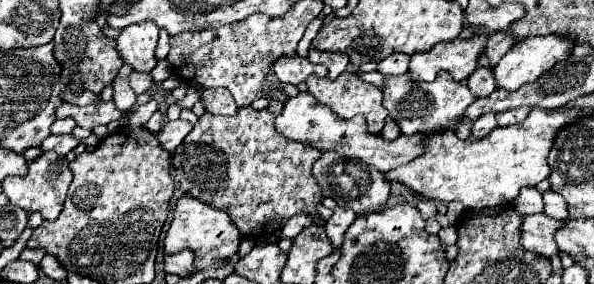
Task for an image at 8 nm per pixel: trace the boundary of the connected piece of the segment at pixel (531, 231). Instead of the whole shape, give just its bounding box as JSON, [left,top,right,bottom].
[521,214,563,258]

